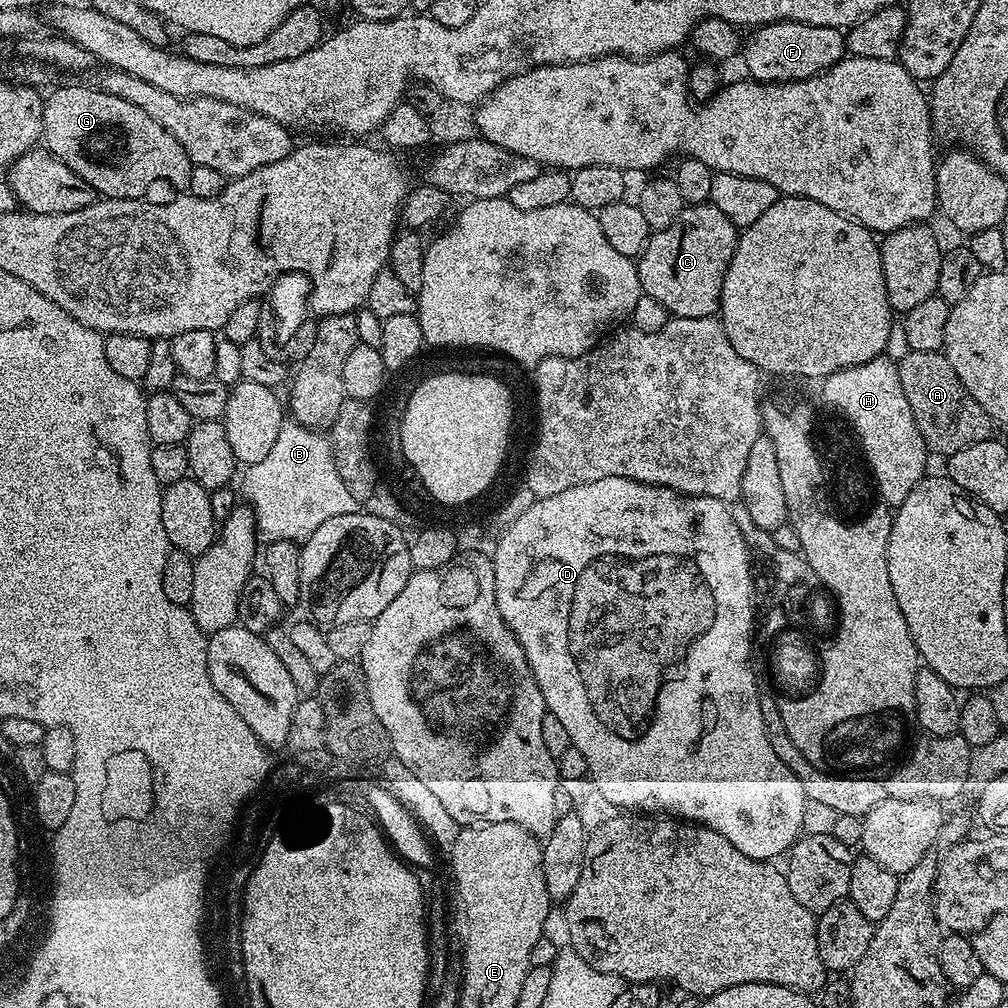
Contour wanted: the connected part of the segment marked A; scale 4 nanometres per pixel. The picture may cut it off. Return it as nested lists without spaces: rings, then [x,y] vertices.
[[[914,350],[898,361],[896,369],[898,378],[902,378],[906,402],[910,402],[914,422],[918,422],[918,430],[929,453],[936,455],[937,452],[941,458],[947,458],[958,450],[966,450],[966,446],[993,439],[992,416],[986,414],[986,410],[978,406],[978,402],[974,402],[974,394],[970,394],[970,390],[962,386],[962,378],[954,374],[954,366],[950,366],[943,351]]]

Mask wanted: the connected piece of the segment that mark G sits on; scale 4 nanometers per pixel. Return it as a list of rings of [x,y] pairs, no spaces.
[[[68,84],[65,88],[56,88],[52,93],[47,93],[44,102],[43,147],[66,162],[66,166],[70,166],[70,170],[74,170],[74,174],[78,174],[82,182],[86,182],[97,194],[109,200],[135,200],[143,197],[144,191],[155,180],[165,180],[180,188],[176,190],[187,189],[194,165],[174,134],[158,126],[158,122],[154,122],[154,118],[150,118],[146,110],[138,110],[138,106],[130,106],[130,102],[114,98],[114,94],[99,92],[94,86],[87,87]]]

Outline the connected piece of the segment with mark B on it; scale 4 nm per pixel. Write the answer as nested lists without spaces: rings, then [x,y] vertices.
[[[285,422],[278,430],[278,439],[262,462],[243,469],[242,496],[256,519],[256,531],[265,541],[293,540],[303,542],[330,518],[354,514],[358,504],[346,490],[335,466],[331,441],[323,431],[295,422]]]

